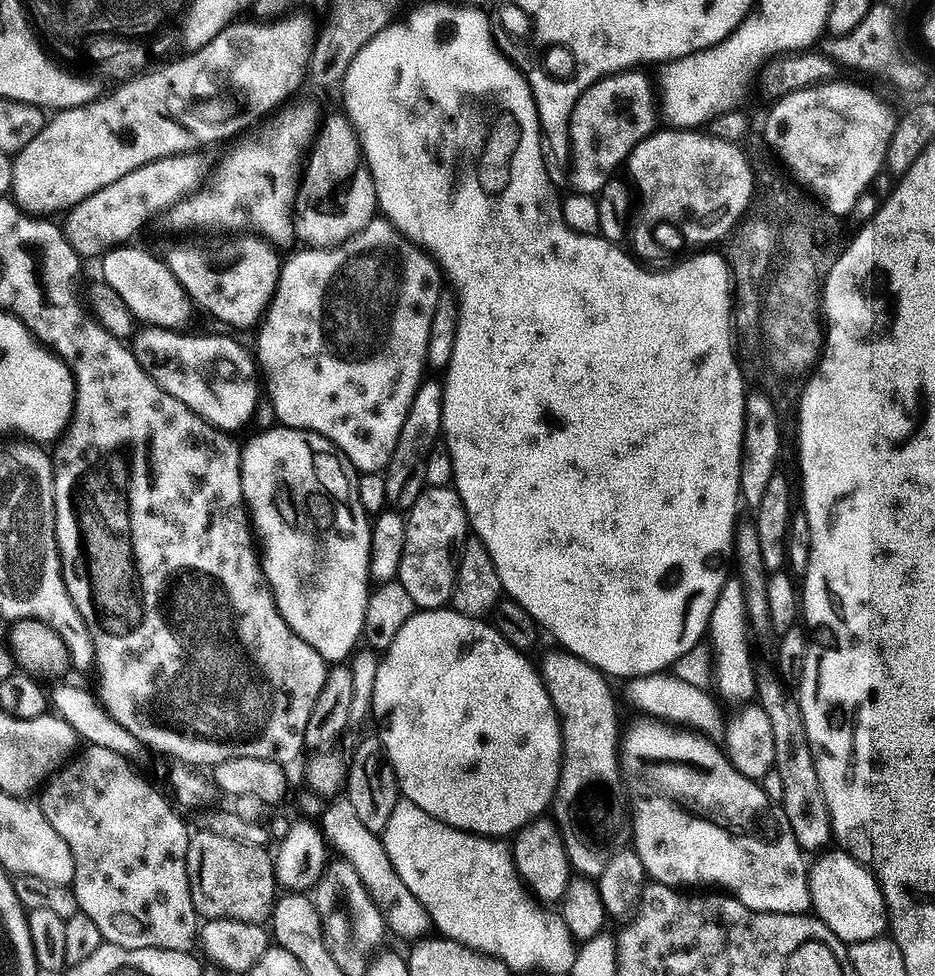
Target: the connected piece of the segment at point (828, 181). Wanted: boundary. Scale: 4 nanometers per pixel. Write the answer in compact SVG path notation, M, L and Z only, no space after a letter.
M833 79L831 82L822 84L813 84L810 88L803 88L797 92L789 92L787 96L779 97L779 99L773 103L776 105L768 112L768 121L764 124L764 133L762 133L762 136L769 149L771 149L775 155L777 152L777 154L780 155L781 162L789 168L787 171L790 173L791 179L795 180L801 188L807 190L815 199L819 200L827 212L831 212L832 215L836 217L844 218L851 213L852 207L858 202L858 198L869 191L868 183L870 183L879 172L882 172L888 143L896 129L897 117L895 115L892 116L891 110L888 109L870 89L863 88L860 84L847 84L844 80L835 80L836 79Z

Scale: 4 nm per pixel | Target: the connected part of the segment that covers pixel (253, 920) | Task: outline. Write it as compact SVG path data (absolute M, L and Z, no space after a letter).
M200 830L189 835L188 885L197 917L263 925L278 899L276 865L268 850L259 844L243 844L212 832Z

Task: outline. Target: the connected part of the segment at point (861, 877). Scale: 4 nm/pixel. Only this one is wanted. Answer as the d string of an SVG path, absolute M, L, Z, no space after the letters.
M821 851L811 861L808 869L811 911L815 918L834 930L836 937L849 946L885 935L888 928L888 908L884 905L884 895L876 877L849 852L832 851Z

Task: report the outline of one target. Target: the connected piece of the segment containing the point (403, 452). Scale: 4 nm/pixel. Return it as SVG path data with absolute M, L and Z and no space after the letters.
M425 379L420 389L414 394L411 410L406 414L406 422L402 422L402 430L398 434L398 446L394 446L394 454L383 473L386 482L387 507L400 514L407 513L414 506L420 493L426 487L424 475L428 472L428 455L432 447L438 444L442 436L444 421L444 386L439 379Z

